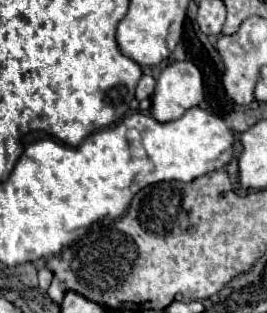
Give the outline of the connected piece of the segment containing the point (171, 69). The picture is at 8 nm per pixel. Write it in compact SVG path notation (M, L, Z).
M175 61L167 65L151 97L151 115L161 121L179 119L187 109L197 107L203 99L203 77L195 63Z

